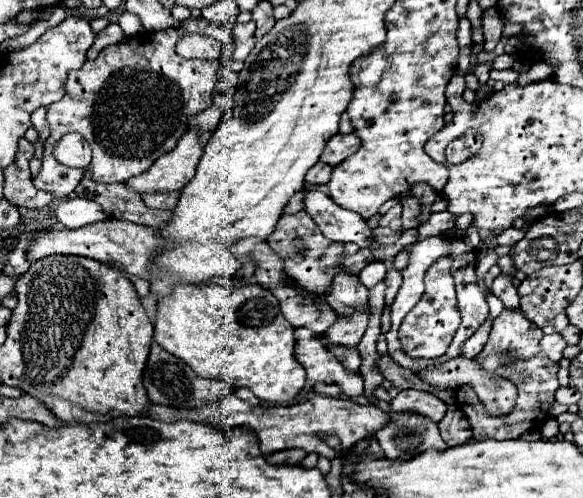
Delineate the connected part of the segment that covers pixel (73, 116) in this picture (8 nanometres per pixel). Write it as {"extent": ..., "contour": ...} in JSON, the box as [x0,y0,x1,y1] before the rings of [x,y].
{"extent":[33,18,233,193],"contour":[[[189,18],[177,29],[163,29],[163,31],[141,31],[139,35],[119,43],[105,47],[95,61],[85,61],[85,65],[77,71],[71,71],[67,75],[65,83],[65,95],[61,101],[51,103],[47,111],[47,121],[51,135],[45,141],[43,151],[43,167],[33,177],[33,185],[43,191],[53,193],[53,145],[59,141],[65,133],[75,131],[81,133],[93,151],[91,161],[91,177],[97,183],[125,183],[127,179],[147,171],[161,155],[169,153],[179,137],[187,131],[187,119],[211,105],[211,93],[215,89],[215,83],[219,81],[219,67],[221,61],[203,61],[203,59],[185,59],[175,53],[175,45],[183,35],[201,33],[217,39],[223,45],[223,55],[231,55],[233,51],[233,26],[230,23],[224,26],[216,26],[204,19],[195,20]]]}

